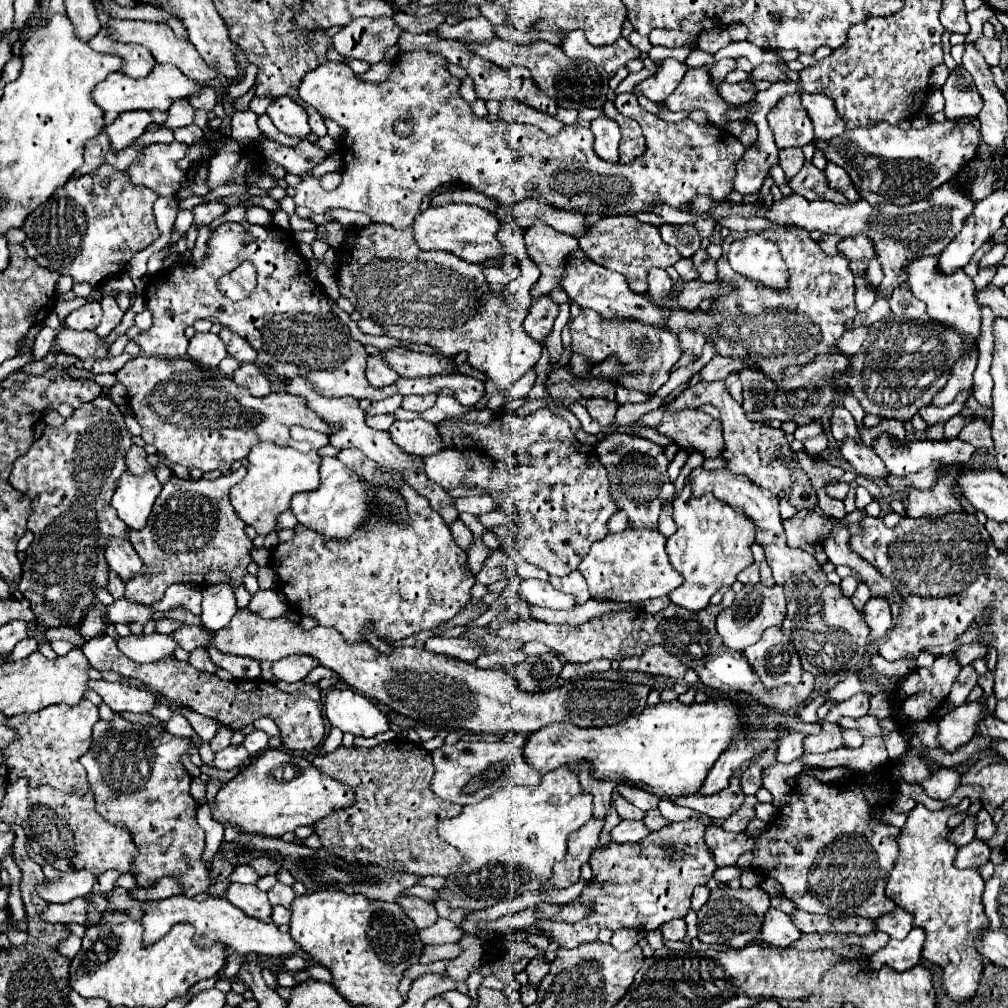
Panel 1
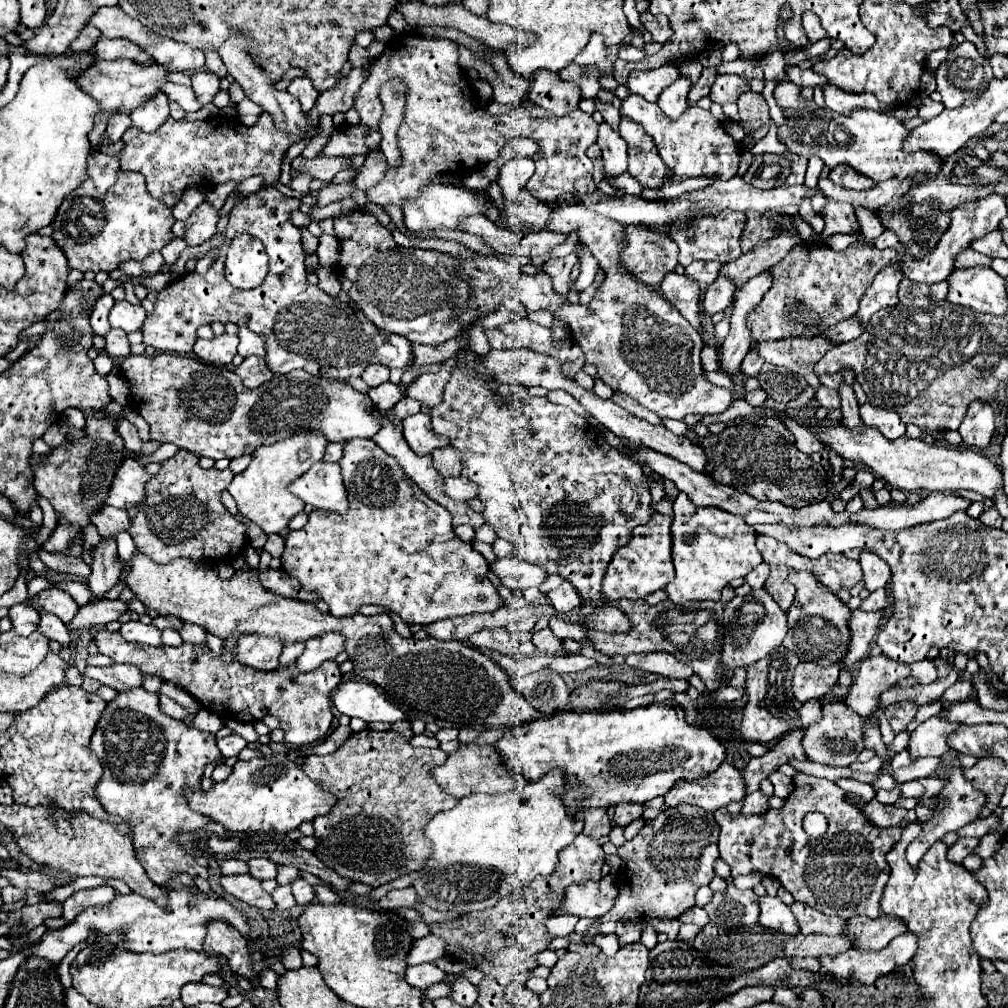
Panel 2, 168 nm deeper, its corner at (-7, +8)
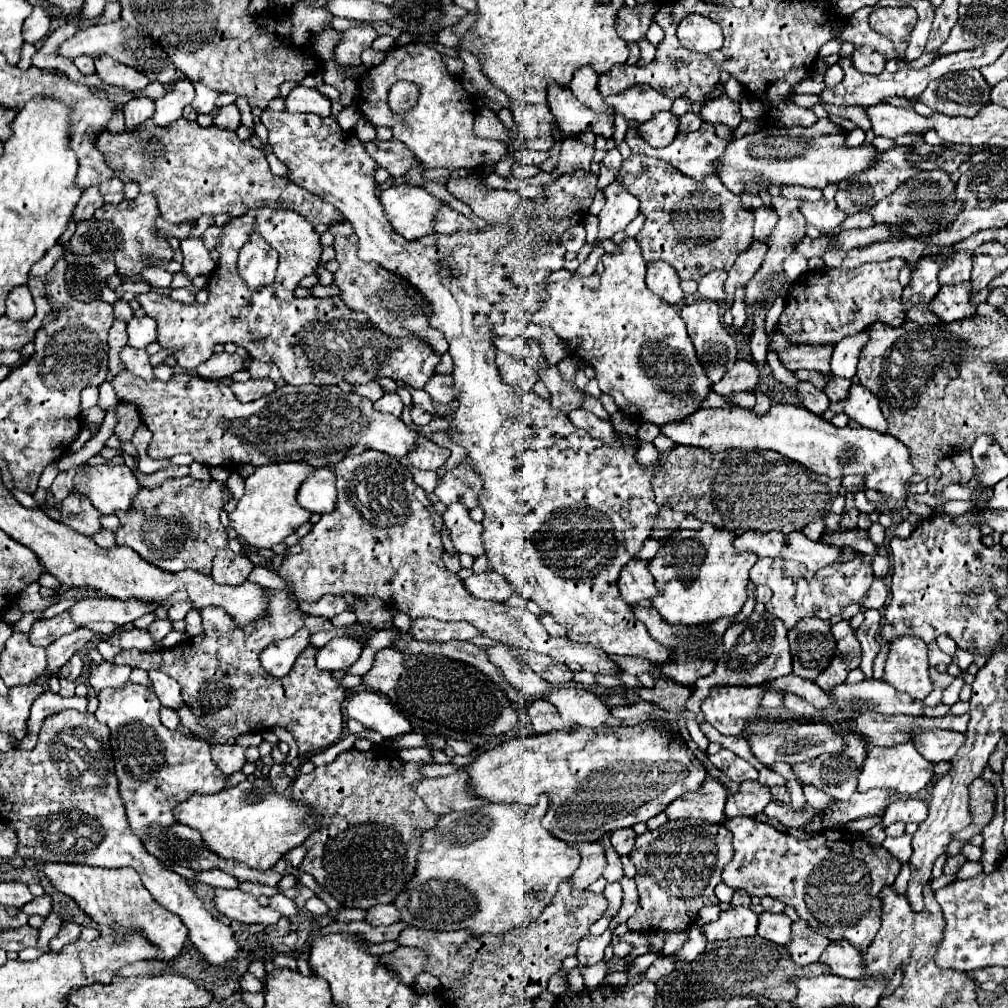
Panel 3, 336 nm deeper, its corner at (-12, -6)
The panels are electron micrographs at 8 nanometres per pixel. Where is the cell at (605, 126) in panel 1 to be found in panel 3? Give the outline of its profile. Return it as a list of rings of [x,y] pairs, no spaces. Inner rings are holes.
[[[612,182],[604,188],[606,206],[600,212],[600,232],[598,242],[612,240],[612,236],[624,230],[638,216],[638,202],[632,194],[620,190],[620,182]]]

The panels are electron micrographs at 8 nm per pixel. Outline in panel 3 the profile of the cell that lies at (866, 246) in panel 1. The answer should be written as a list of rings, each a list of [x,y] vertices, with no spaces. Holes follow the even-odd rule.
[[[820,198],[818,202],[800,200],[800,212],[804,214],[806,222],[816,226],[820,232],[834,230],[846,218],[846,214],[836,206],[836,202],[826,198]]]

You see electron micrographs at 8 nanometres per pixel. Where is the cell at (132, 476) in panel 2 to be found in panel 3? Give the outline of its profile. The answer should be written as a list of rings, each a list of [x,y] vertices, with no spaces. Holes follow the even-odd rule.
[[[100,464],[82,466],[74,476],[74,488],[86,494],[102,514],[114,514],[116,510],[128,510],[128,506],[132,506],[140,484],[126,464]]]

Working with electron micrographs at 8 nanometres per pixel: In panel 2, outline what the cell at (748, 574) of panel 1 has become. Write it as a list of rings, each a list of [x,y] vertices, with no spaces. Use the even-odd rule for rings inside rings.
[[[761,562],[751,574],[745,576],[745,582],[747,582],[751,588],[761,588],[761,586],[765,584],[767,576],[769,576],[769,566],[767,566],[765,562]]]

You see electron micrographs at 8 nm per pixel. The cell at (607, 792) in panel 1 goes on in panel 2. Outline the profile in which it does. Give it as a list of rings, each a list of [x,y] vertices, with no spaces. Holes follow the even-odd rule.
[[[591,808],[585,812],[585,828],[583,832],[587,832],[589,836],[601,838],[605,834],[611,832],[611,818],[607,808]]]

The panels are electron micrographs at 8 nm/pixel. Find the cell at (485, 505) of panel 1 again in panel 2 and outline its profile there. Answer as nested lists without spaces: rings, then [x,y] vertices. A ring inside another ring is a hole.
[[[457,476],[457,478],[445,478],[445,492],[447,496],[451,496],[453,500],[459,502],[467,502],[471,498],[477,496],[477,484],[467,480],[465,476]]]

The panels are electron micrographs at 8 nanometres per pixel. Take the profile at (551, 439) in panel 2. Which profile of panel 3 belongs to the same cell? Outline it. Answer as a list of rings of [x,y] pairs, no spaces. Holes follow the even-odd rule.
[[[268,110],[262,112],[262,124],[270,132],[268,142],[274,148],[276,158],[288,166],[286,180],[338,208],[354,226],[358,236],[358,256],[406,278],[428,302],[430,326],[444,332],[450,344],[448,352],[454,360],[454,386],[460,390],[460,406],[456,414],[452,414],[452,428],[456,430],[452,440],[468,450],[468,456],[474,460],[474,470],[484,478],[484,492],[480,496],[480,508],[484,510],[482,540],[492,570],[510,582],[516,596],[526,596],[544,612],[552,614],[556,622],[564,624],[568,640],[592,644],[602,648],[606,654],[638,656],[656,664],[670,662],[672,650],[650,638],[646,626],[634,618],[632,606],[622,600],[616,586],[622,566],[630,562],[642,548],[644,540],[650,538],[658,516],[654,490],[650,486],[652,476],[634,456],[638,450],[636,432],[640,422],[630,414],[616,412],[612,416],[612,424],[622,436],[616,442],[606,444],[592,438],[588,432],[578,430],[568,416],[556,410],[548,400],[534,392],[524,392],[518,386],[506,384],[494,364],[492,338],[504,336],[506,332],[524,332],[524,328],[532,322],[532,314],[546,302],[548,276],[564,268],[566,248],[562,246],[562,234],[570,226],[582,222],[584,214],[588,214],[594,194],[598,192],[596,174],[582,170],[562,174],[552,184],[544,186],[546,204],[526,198],[526,206],[522,206],[516,214],[516,220],[534,220],[524,222],[530,228],[526,238],[512,240],[512,228],[508,224],[496,224],[472,232],[432,232],[424,238],[408,242],[390,230],[390,224],[384,218],[376,196],[378,184],[374,180],[378,164],[374,158],[370,158],[364,142],[358,140],[354,130],[342,130],[334,118]],[[538,232],[544,232],[544,244],[540,246],[536,242]],[[550,232],[558,236],[552,240]]]

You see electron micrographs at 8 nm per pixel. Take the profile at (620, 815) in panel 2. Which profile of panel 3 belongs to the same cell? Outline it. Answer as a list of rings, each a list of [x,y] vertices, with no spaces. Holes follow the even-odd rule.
[[[632,828],[630,830],[616,830],[610,836],[610,844],[612,844],[612,848],[616,850],[618,856],[630,854],[630,850],[634,846],[634,840],[636,840],[636,834],[632,832]]]

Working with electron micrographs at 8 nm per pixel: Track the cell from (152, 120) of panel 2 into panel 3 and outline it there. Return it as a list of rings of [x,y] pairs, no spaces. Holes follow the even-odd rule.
[[[180,78],[174,82],[174,86],[160,98],[156,100],[156,112],[152,120],[158,126],[166,126],[168,122],[174,122],[182,116],[182,110],[186,104],[194,100],[194,86],[190,80]]]

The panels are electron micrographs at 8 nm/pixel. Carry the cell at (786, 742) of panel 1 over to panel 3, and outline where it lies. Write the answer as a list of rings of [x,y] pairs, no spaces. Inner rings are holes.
[[[746,780],[740,784],[740,792],[734,796],[728,796],[724,806],[726,820],[734,816],[756,816],[764,810],[764,806],[770,802],[772,794],[768,786],[760,786],[758,782]]]

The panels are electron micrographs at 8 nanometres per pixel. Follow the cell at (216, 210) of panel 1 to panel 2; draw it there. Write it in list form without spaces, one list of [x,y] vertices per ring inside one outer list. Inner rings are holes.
[[[201,202],[187,218],[187,246],[197,246],[217,232],[219,210],[211,202]]]

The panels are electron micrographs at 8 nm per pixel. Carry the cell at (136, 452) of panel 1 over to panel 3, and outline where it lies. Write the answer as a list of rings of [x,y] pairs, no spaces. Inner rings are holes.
[[[118,402],[116,406],[116,416],[118,422],[114,426],[114,434],[122,440],[122,442],[130,442],[134,430],[140,426],[140,410],[134,402]]]

